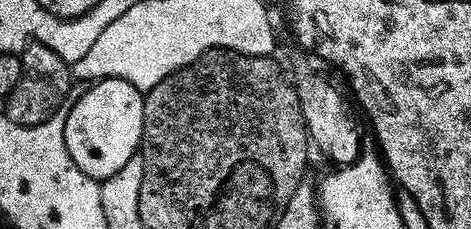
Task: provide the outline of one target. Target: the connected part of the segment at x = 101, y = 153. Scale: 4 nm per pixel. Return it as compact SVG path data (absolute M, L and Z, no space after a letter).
M103 78L94 81L86 90L89 91L73 107L70 105L68 107L69 114L64 115L67 152L71 152L71 160L75 160L77 167L83 172L87 172L87 176L104 180L114 176L119 168L123 168L124 164L138 153L143 132L145 99L142 91L136 90L127 80L118 78Z

